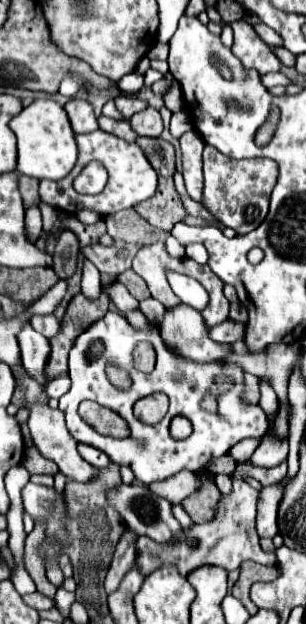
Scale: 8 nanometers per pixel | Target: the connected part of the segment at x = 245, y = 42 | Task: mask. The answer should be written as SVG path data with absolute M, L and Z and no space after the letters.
M246 20L230 22L230 28L234 32L232 52L246 68L254 68L260 76L280 70L280 60L270 52L270 48L260 40L260 36Z

